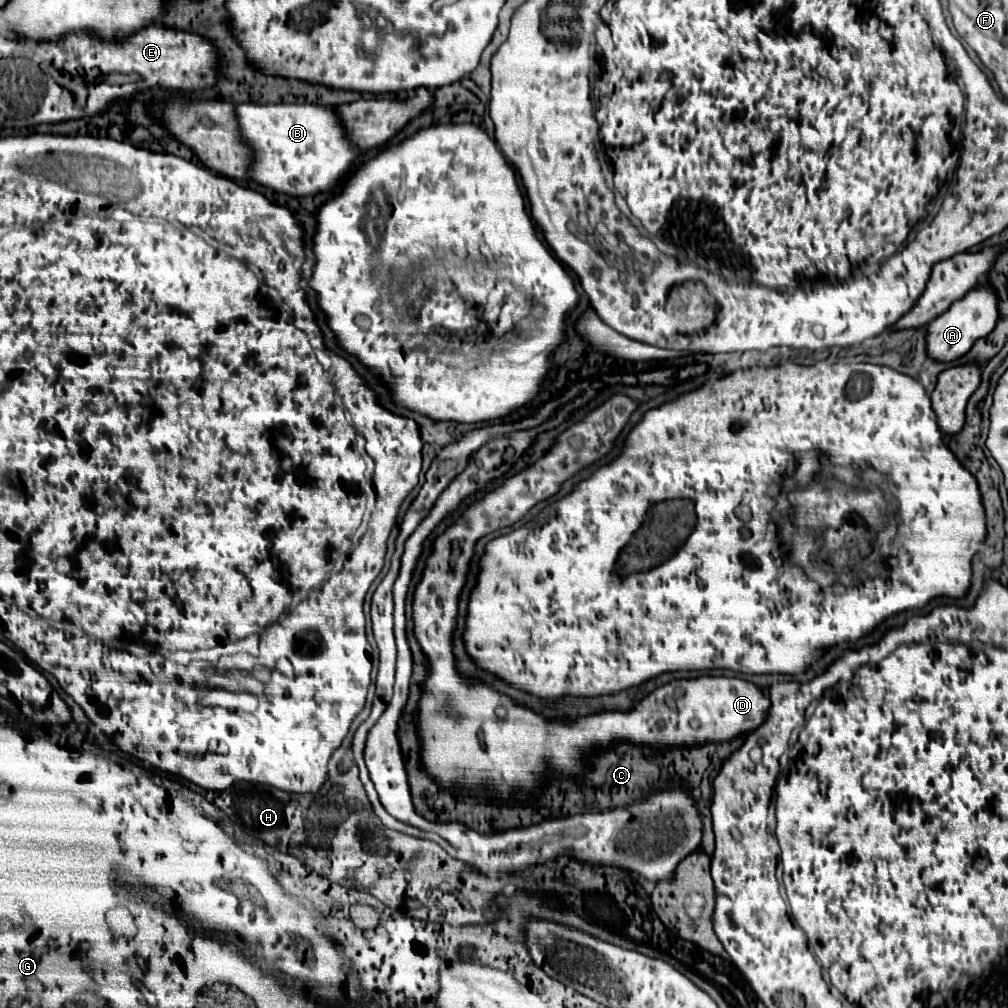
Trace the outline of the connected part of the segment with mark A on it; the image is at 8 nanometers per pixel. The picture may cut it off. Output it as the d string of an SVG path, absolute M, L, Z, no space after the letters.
M990 284L972 288L960 302L954 302L942 316L926 326L926 354L934 362L954 362L970 352L976 340L988 336L998 322L996 294Z

